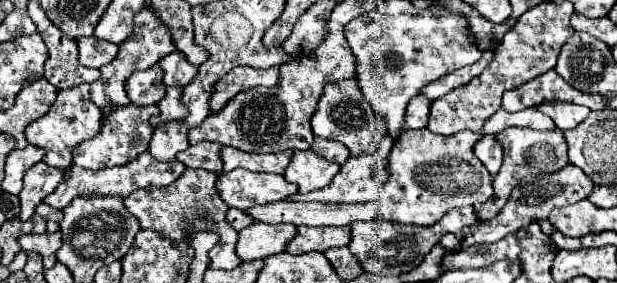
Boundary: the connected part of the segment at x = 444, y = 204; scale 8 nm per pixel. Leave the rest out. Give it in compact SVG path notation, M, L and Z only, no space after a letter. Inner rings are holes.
M530 107L518 113L498 111L494 117L486 121L480 133L460 131L456 135L436 135L428 129L422 131L406 131L402 133L394 149L390 153L390 167L388 167L388 181L380 191L380 199L372 199L368 203L298 203L298 201L278 201L268 205L256 205L246 209L246 213L260 223L292 223L292 225L350 225L354 221L368 221L368 219L390 219L396 223L406 225L434 225L440 221L450 209L462 205L484 203L492 197L490 187L490 173L482 165L482 161L474 155L474 145L484 135L497 134L506 127L528 127L528 129L556 129L554 121L540 113L538 109ZM436 167L440 167L436 171Z

